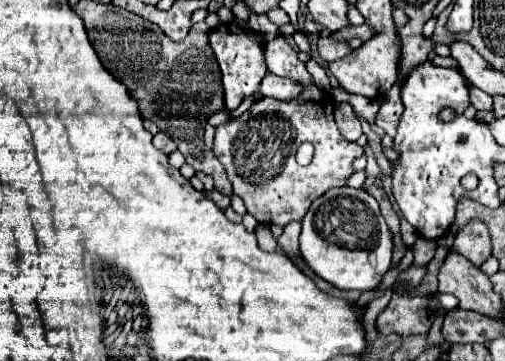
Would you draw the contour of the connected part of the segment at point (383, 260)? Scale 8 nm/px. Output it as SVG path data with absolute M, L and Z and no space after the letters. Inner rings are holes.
M332 188L312 202L304 220L300 234L300 252L304 262L326 282L340 290L374 290L382 276L388 272L392 262L392 234L386 220L380 214L376 198L372 198L364 188ZM344 220L344 224L340 222ZM316 226L330 226L330 232L348 232L348 244L328 242L316 230ZM360 234L360 236L354 236Z

